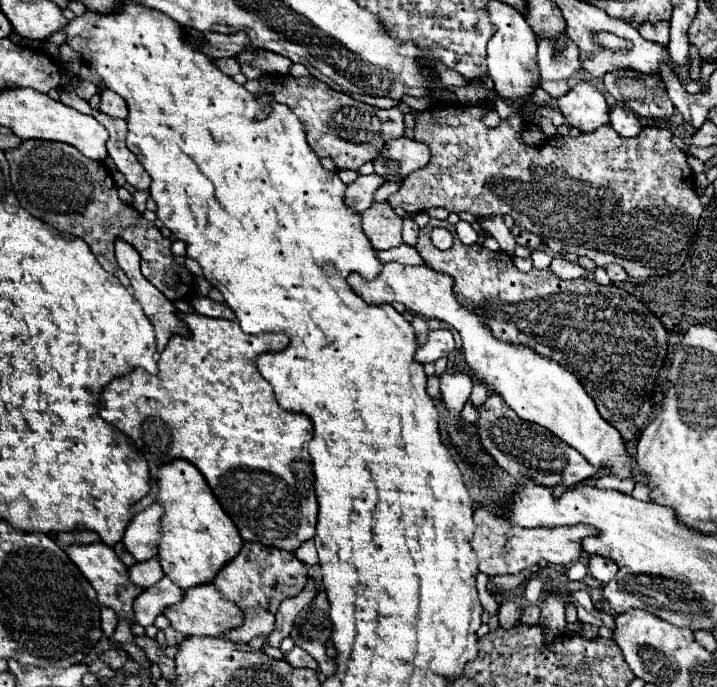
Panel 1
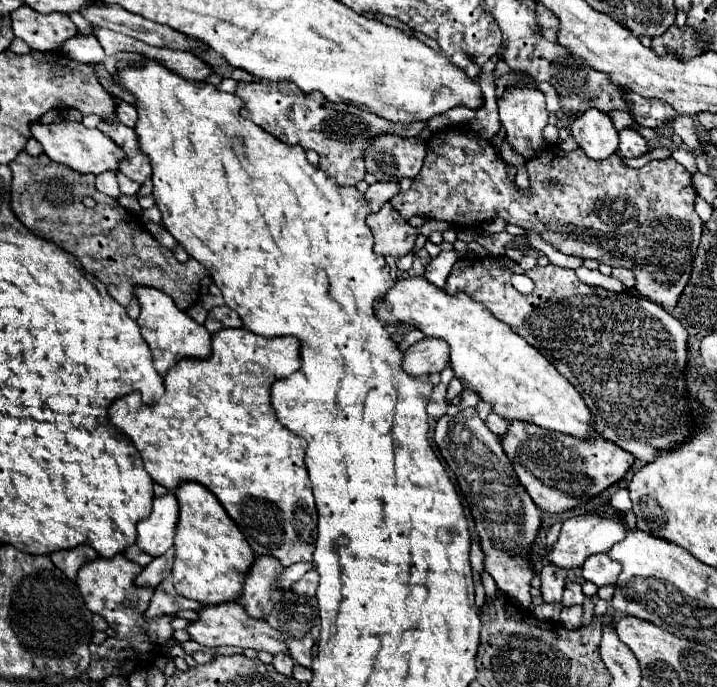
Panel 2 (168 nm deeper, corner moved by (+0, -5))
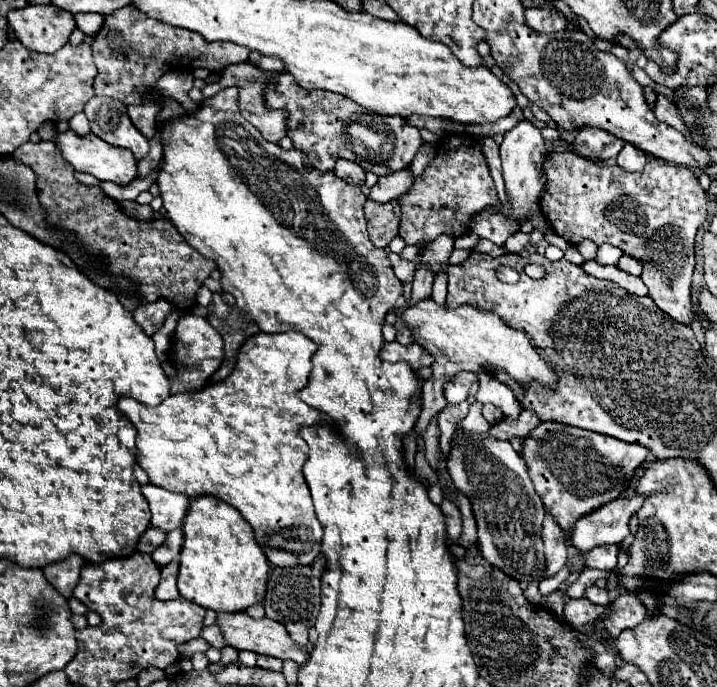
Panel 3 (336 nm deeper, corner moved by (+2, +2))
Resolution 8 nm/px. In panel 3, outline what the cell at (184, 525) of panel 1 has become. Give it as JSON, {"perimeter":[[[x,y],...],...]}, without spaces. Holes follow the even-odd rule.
{"perimeter":[[[194,496],[190,500],[182,532],[184,532],[184,546],[180,550],[180,572],[178,572],[178,590],[182,598],[200,604],[202,608],[212,608],[214,612],[240,612],[252,604],[262,602],[270,564],[262,548],[258,546],[254,532],[250,530],[250,524],[230,504],[214,496]]]}

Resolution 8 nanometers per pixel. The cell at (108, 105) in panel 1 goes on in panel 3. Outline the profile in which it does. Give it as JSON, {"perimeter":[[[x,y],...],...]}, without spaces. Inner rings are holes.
{"perimeter":[[[130,104],[128,106],[128,116],[130,116],[132,124],[146,138],[152,138],[152,134],[154,134],[154,126],[156,126],[156,120],[158,120],[158,112],[160,112],[160,106],[158,104],[148,104],[148,106]]]}

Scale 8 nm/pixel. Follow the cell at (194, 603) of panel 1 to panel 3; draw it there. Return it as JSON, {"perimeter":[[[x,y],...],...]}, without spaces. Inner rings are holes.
{"perimeter":[[[218,612],[216,626],[222,630],[224,640],[238,650],[254,650],[258,654],[268,654],[268,656],[274,656],[280,660],[294,660],[296,664],[302,664],[308,658],[306,650],[302,650],[300,646],[294,646],[292,638],[286,634],[286,628],[280,622],[274,622],[270,618],[256,620],[256,618],[248,616],[246,612],[234,612],[234,614]]]}

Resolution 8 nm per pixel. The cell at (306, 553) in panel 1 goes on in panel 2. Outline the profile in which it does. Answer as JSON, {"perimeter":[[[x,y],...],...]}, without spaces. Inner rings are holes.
{"perimeter":[[[296,563],[296,565],[292,565],[292,567],[286,567],[280,575],[278,575],[278,579],[276,579],[276,589],[290,589],[292,587],[292,583],[296,581],[296,579],[300,579],[306,571],[310,571],[314,565],[312,563]]]}

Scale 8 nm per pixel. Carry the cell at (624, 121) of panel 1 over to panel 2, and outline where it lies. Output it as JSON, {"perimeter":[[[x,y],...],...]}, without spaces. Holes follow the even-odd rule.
{"perimeter":[[[622,129],[620,131],[620,149],[622,157],[642,157],[648,153],[648,145],[644,137],[636,129]]]}

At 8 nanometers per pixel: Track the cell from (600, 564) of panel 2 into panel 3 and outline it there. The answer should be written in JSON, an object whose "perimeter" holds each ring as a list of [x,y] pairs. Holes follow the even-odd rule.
{"perimeter":[[[598,546],[584,556],[584,566],[608,574],[614,572],[616,568],[616,556],[618,556],[618,546]]]}

